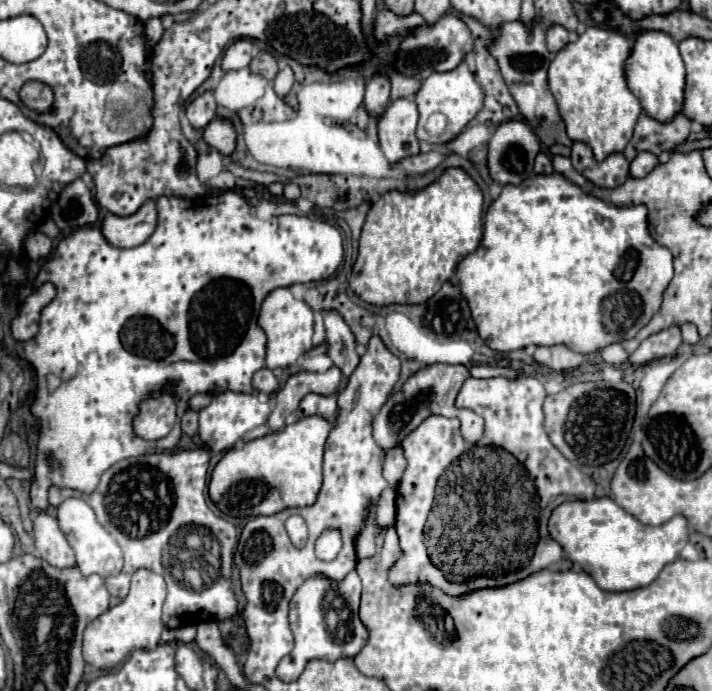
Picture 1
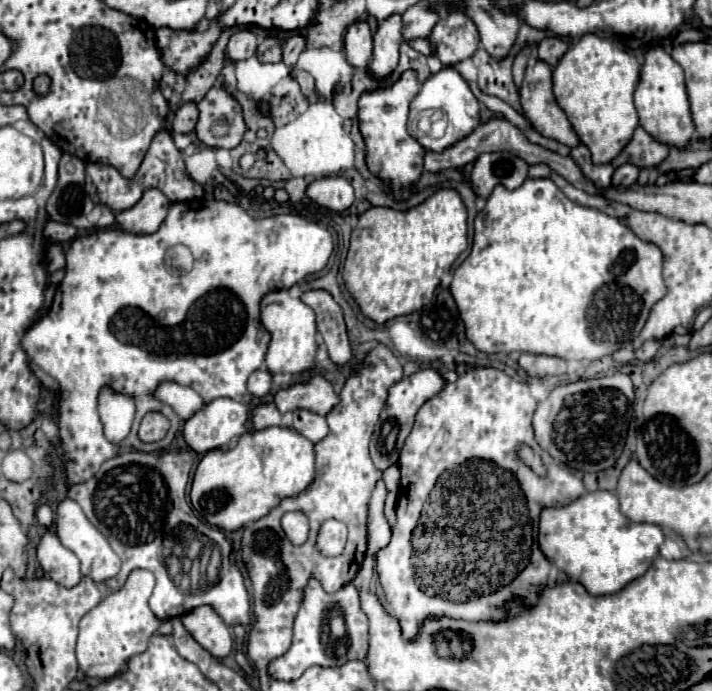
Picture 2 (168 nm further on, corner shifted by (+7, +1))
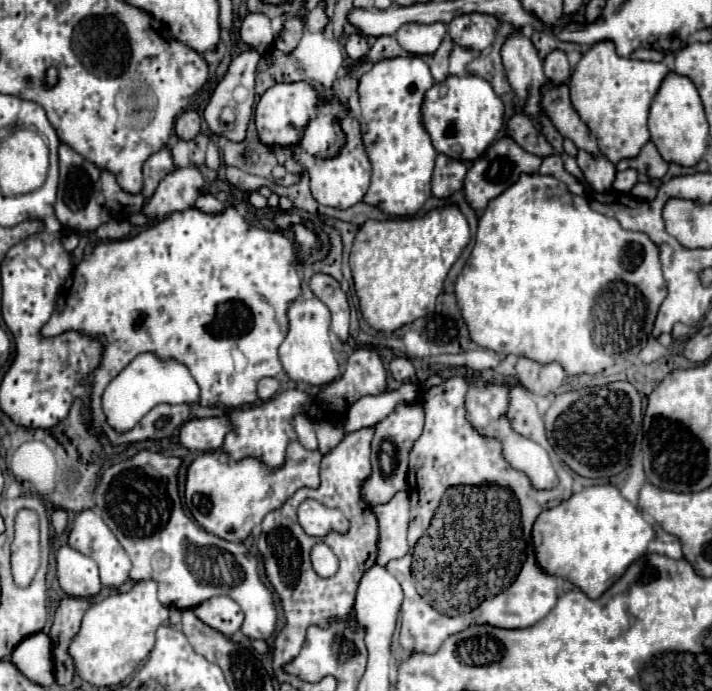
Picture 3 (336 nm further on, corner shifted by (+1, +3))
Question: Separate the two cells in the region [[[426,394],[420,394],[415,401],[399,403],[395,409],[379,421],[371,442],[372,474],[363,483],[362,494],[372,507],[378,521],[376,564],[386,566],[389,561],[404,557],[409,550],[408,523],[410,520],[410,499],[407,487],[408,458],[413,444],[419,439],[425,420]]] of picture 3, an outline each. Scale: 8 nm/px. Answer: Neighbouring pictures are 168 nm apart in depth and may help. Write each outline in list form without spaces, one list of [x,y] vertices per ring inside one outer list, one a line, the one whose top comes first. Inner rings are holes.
[[[422,393],[415,401],[399,403],[383,421],[374,425],[375,434],[371,442],[370,455],[372,474],[363,483],[362,488],[363,498],[372,508],[386,504],[398,491],[408,490],[408,458],[413,444],[419,439],[424,429],[425,402],[426,394]]]
[[[408,490],[398,491],[386,504],[376,505],[372,510],[378,521],[376,564],[386,566],[389,561],[404,557],[409,550],[410,499]]]

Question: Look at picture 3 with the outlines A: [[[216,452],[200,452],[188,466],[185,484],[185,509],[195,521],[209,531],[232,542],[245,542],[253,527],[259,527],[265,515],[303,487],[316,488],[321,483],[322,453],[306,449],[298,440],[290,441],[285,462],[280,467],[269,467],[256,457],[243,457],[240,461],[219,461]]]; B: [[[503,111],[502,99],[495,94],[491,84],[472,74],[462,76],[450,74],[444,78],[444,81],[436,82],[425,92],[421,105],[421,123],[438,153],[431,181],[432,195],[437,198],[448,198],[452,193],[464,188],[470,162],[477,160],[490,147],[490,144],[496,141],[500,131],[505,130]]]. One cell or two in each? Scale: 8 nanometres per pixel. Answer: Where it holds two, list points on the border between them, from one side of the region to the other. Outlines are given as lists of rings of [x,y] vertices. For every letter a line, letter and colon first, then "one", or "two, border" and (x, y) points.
A: one
B: two, border (438, 154), (442, 153), (452, 157), (463, 158), (469, 162)

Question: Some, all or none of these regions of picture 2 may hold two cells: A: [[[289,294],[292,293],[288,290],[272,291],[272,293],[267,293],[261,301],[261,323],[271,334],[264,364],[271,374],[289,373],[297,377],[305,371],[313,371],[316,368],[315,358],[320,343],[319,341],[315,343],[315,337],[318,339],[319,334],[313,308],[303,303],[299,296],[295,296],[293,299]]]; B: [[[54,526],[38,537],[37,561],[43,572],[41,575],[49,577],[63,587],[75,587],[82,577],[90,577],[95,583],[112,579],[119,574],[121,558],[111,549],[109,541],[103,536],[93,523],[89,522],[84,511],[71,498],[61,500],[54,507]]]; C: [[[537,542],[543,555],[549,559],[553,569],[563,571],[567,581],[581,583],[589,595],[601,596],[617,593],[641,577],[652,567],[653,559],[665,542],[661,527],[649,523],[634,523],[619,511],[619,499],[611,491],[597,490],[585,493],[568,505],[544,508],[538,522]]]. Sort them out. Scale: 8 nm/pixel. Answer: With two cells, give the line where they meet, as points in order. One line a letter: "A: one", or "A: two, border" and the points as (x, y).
A: one
B: two, border (53, 529), (58, 540), (79, 559), (79, 570), (84, 575)
C: one

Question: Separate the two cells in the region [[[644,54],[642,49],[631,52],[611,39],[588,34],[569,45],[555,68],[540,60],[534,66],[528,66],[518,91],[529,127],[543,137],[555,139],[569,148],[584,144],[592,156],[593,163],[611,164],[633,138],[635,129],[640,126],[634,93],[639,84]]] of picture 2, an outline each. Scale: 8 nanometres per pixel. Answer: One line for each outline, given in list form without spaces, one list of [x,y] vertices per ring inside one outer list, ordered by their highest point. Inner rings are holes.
[[[588,34],[569,45],[559,64],[552,68],[553,94],[584,144],[593,163],[613,162],[633,138],[639,124],[634,93],[639,84],[645,52],[631,52],[605,37]]]
[[[538,61],[534,66],[528,66],[525,71],[523,82],[518,88],[520,103],[524,111],[524,117],[529,122],[529,127],[536,133],[555,139],[569,148],[577,147],[580,145],[577,132],[574,131],[573,124],[569,122],[569,118],[565,112],[557,105],[555,95],[553,94],[553,71],[552,68],[544,63]]]

